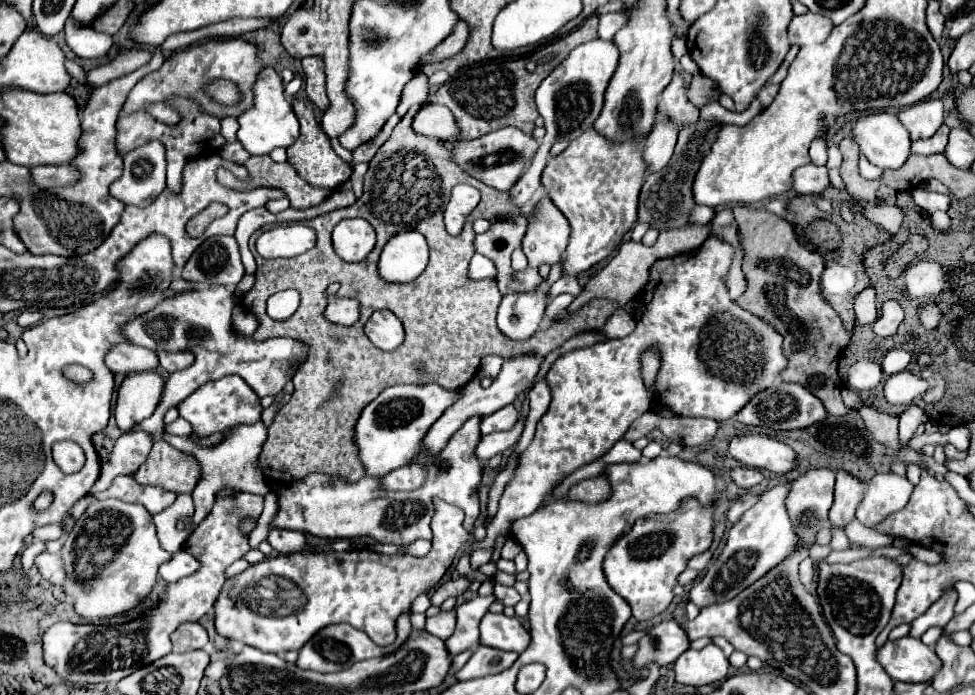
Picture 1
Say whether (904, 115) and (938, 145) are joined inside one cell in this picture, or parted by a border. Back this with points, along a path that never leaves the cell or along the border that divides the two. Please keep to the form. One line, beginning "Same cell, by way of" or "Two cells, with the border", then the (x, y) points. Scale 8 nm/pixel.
Two cells, with the border (911, 141), (930, 138), (930, 136), (933, 136), (938, 131), (938, 128), (942, 127), (943, 123), (946, 123)

